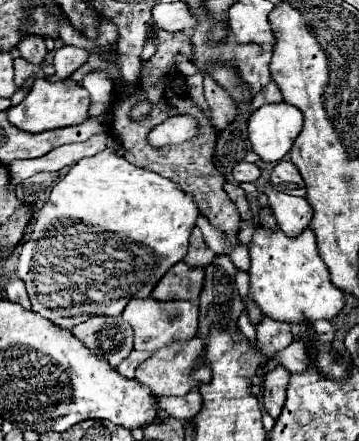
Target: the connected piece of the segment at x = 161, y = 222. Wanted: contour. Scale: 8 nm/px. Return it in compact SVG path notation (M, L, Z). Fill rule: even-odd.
M109 135L101 153L77 161L39 209L31 241L21 245L19 277L27 285L31 309L63 329L73 329L79 319L93 315L121 315L131 299L151 297L155 283L187 255L189 235L199 217L191 193L183 193L177 183L155 171L135 167L117 155L119 149L121 143Z

